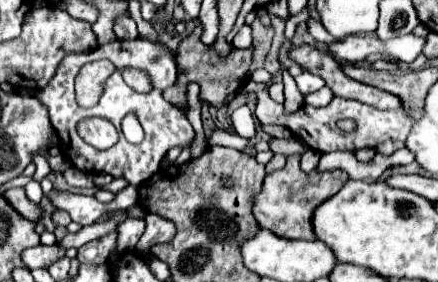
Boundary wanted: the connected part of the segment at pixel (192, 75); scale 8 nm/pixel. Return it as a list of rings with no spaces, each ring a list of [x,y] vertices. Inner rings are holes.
[[[196,29],[186,35],[180,43],[180,53],[176,55],[178,65],[184,69],[184,73],[178,75],[178,83],[170,89],[164,91],[164,99],[180,105],[182,109],[186,109],[186,85],[190,81],[196,81],[200,85],[200,99],[204,103],[212,103],[216,107],[226,105],[228,101],[232,101],[234,93],[242,87],[242,83],[246,81],[248,73],[250,73],[250,63],[252,63],[252,49],[240,51],[240,49],[212,49],[212,47],[204,47],[202,41],[198,41]],[[230,53],[230,55],[226,55]]]

